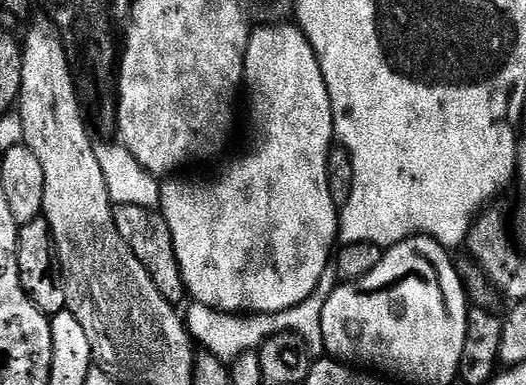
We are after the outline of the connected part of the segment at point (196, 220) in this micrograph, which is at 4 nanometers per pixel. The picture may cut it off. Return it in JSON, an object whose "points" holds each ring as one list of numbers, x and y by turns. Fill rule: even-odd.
{"points":[[286,22,284,24,271,24,268,26,257,26,250,31,249,45,245,51,245,82,243,85,244,95,249,95,249,116,253,119,253,132,257,135,258,144,246,154,242,160,237,160,225,173,222,174,218,180,173,180,177,178,169,178,160,185,160,205,159,211,161,217,167,222,167,226,171,230,171,238,175,244,175,254,177,255,177,262,179,270,183,274,183,282,185,283,186,293,196,303,206,304,212,308,217,308,221,312,231,312,234,314,252,314,254,312,282,312,288,308,295,307,296,304,305,304,308,301,308,296,312,294,317,288,317,283,325,276,325,267,330,267,331,257,335,252,335,245,339,240,339,206,331,198,331,190,329,189,329,179,327,178,327,162,329,161,329,153,335,144,335,137,333,135,333,119,331,118,331,98,327,94,327,82,323,82,323,70,317,61,315,50,311,46,311,42,305,37,305,33,301,31,300,27,294,26,292,23]]}

